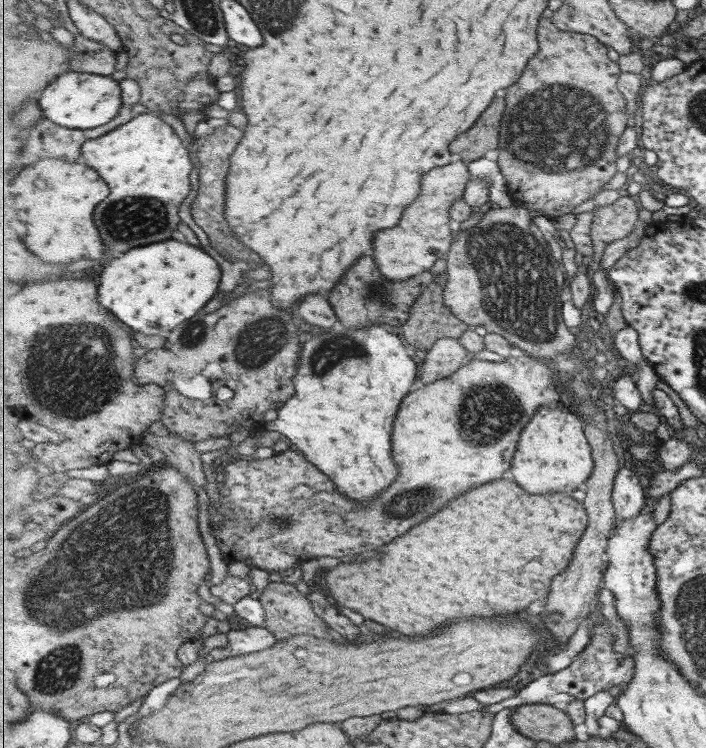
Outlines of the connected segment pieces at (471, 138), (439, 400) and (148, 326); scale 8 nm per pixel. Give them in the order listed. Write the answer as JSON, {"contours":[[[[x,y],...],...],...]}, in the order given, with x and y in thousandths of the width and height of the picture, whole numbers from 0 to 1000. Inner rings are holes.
{"contours":[[[[707,126],[704,136],[698,139],[678,156],[670,171],[642,187],[637,194],[644,210],[657,217],[680,213],[708,195],[708,174],[711,159],[720,144],[717,128]]],[[[749,473],[717,477],[711,484],[664,479],[644,500],[593,519],[596,521],[582,524],[579,532],[568,540],[568,553],[562,553],[562,564],[557,572],[557,615],[565,623],[565,636],[555,644],[555,650],[540,656],[523,676],[506,674],[506,670],[482,659],[476,644],[463,639],[463,634],[429,610],[429,603],[416,598],[394,607],[334,611],[324,618],[317,631],[319,642],[309,647],[312,663],[333,666],[333,660],[344,660],[341,666],[356,666],[358,671],[356,714],[341,711],[341,674],[293,674],[300,715],[317,751],[323,755],[330,751],[347,751],[353,746],[358,758],[391,765],[409,762],[452,743],[486,747],[499,741],[517,741],[517,735],[551,727],[576,706],[585,706],[588,701],[616,687],[619,676],[625,676],[633,660],[639,660],[642,668],[644,663],[656,660],[661,652],[673,647],[687,647],[701,639],[710,639],[712,631],[724,626],[735,594],[735,580],[741,578],[741,572],[755,561],[766,543],[783,543],[789,536],[795,537],[789,495],[776,484],[755,479]]],[[[251,321],[197,329],[160,348],[143,366],[143,404],[191,444],[231,449],[302,401],[313,380],[313,356],[290,334]]]]}

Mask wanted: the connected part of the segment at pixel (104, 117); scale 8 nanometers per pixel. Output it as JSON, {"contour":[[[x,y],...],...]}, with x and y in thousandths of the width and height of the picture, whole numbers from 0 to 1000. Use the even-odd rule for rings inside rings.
{"contour":[[[95,96],[71,111],[52,132],[52,146],[64,147],[67,158],[78,166],[126,174],[157,163],[176,139],[174,118],[169,108],[143,99]]]}

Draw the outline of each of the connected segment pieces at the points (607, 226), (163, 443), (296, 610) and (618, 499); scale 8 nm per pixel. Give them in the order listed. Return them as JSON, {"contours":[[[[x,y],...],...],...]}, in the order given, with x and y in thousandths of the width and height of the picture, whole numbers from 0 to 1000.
{"contours":[[[[890,261],[844,282],[839,303],[843,337],[833,356],[839,365],[850,360],[848,348],[857,332],[871,321],[888,318],[899,307],[899,301],[905,297],[905,278],[907,271]]],[[[205,576],[201,592],[228,603],[237,619],[262,630],[276,652],[289,652],[290,631],[285,604],[279,602],[276,591],[262,587],[259,582],[239,582],[234,578],[224,583],[221,579]]],[[[401,777],[380,778],[365,798],[370,810],[378,817],[378,829],[375,829],[375,840],[390,849],[390,856],[401,857],[415,849],[443,849],[458,850],[465,848],[466,837],[460,829],[449,824],[441,805],[435,801],[435,795],[421,789],[418,783]]],[[[884,623],[877,627],[877,631],[873,636],[873,643],[870,644],[868,652],[868,674],[871,674],[871,680],[874,680],[874,699],[871,706],[877,699],[882,699],[885,694],[894,694],[899,689],[908,686],[908,680],[914,678],[914,655],[911,655],[911,644],[907,638],[902,638],[902,634],[897,628],[891,628]]]]}

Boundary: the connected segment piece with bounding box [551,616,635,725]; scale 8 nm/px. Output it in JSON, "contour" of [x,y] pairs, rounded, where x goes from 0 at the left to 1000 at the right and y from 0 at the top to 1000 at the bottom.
{"contour":[[[850,824],[836,837],[836,858],[810,881],[805,892],[782,901],[783,921],[814,932],[814,936],[807,939],[800,949],[813,969],[829,965],[827,937],[831,933],[837,933],[846,925],[861,922],[867,917],[877,917],[882,922],[899,905],[899,866],[894,862],[894,856],[890,854],[885,873],[871,872],[868,869],[870,842],[873,840],[868,834],[857,825]]]}

